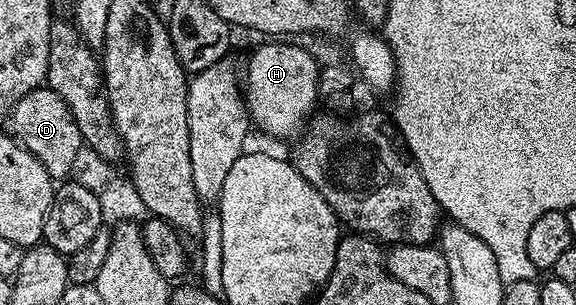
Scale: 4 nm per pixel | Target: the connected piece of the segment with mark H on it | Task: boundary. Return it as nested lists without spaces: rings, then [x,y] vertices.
[[[264,40],[260,47],[248,58],[248,67],[242,70],[242,93],[248,108],[248,116],[253,127],[272,138],[295,139],[313,117],[318,106],[321,63],[308,50],[295,46],[292,40]]]

